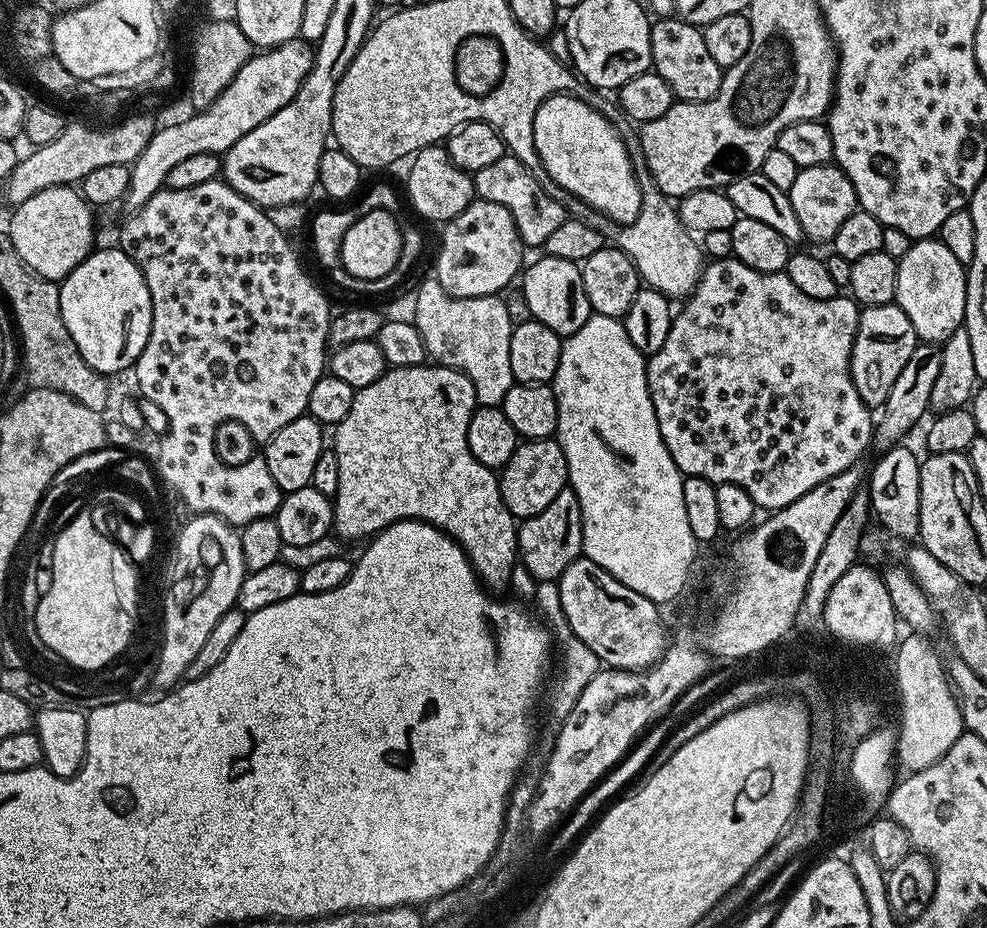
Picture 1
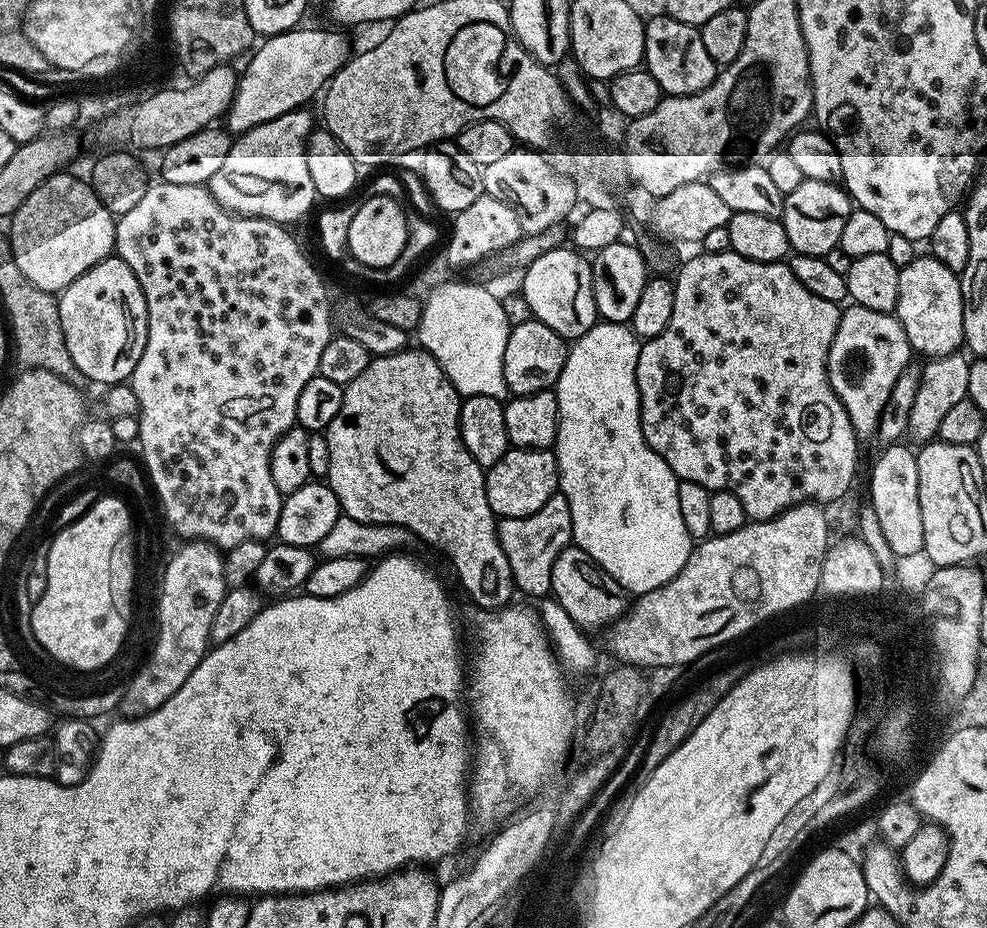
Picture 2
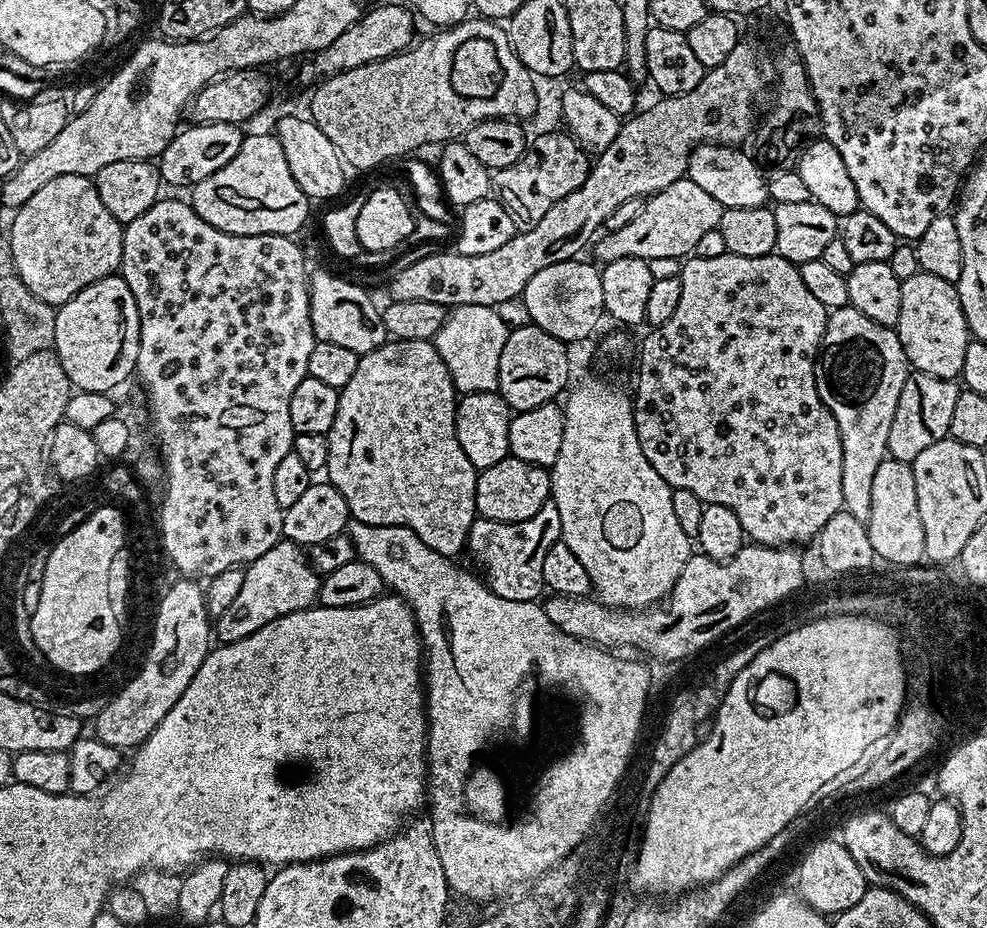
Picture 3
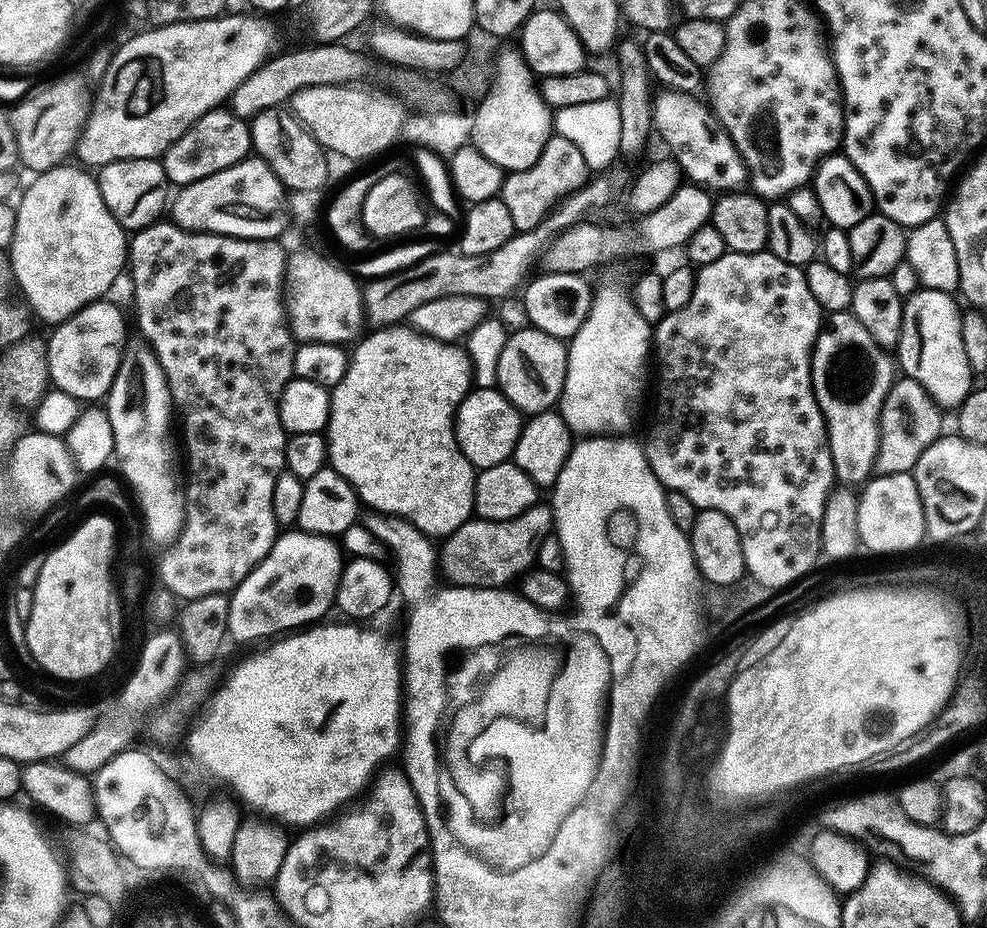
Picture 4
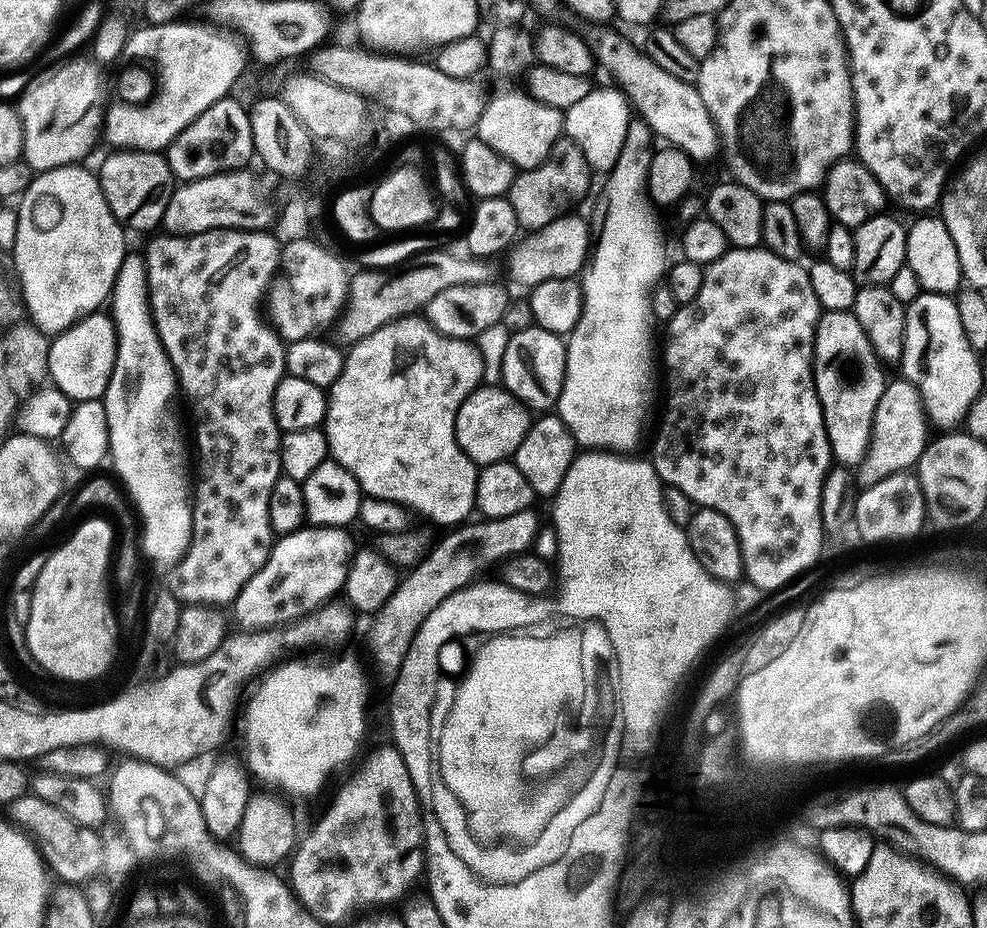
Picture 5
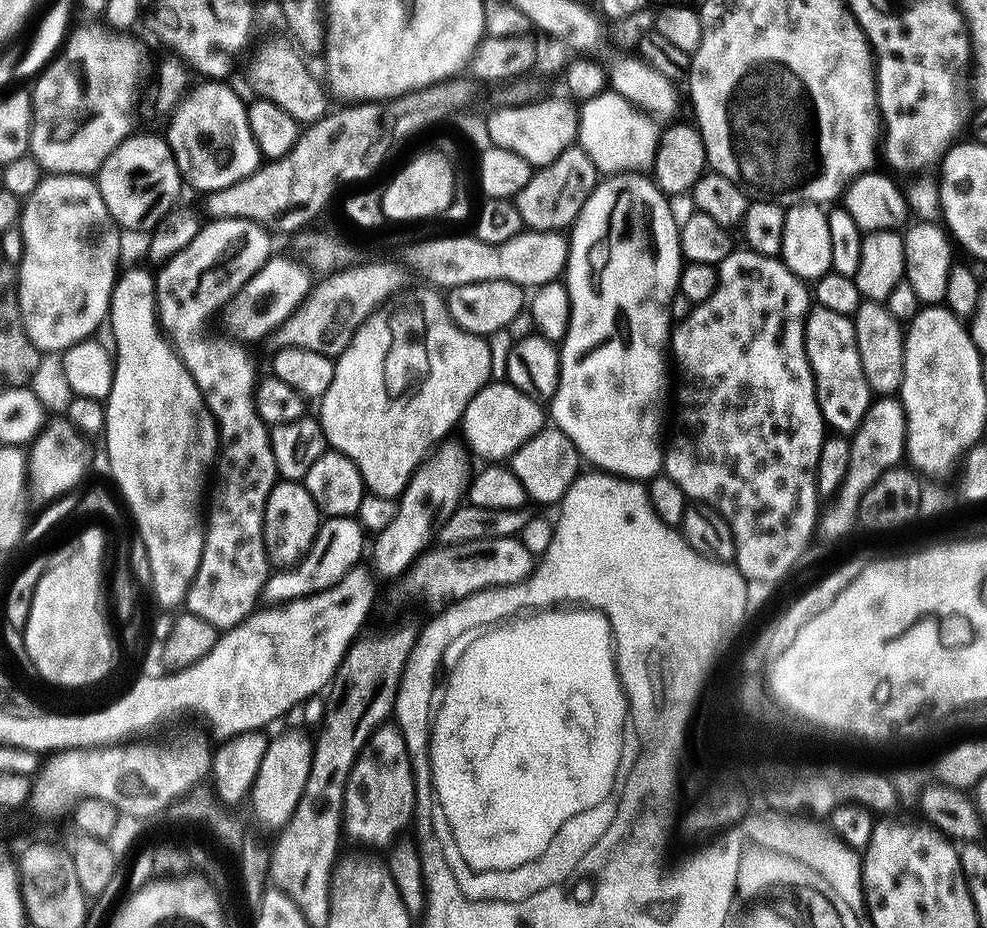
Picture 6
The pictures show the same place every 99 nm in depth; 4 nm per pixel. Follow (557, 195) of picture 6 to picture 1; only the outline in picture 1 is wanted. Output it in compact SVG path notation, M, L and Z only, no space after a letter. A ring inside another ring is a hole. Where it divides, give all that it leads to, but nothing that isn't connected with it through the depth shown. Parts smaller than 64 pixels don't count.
M506 154L498 158L498 162L478 170L472 176L472 185L476 187L476 196L486 202L498 202L498 206L506 206L516 223L520 241L529 249L539 249L562 226L566 218L564 208L555 200L552 192L542 190L538 178L526 167L517 156Z

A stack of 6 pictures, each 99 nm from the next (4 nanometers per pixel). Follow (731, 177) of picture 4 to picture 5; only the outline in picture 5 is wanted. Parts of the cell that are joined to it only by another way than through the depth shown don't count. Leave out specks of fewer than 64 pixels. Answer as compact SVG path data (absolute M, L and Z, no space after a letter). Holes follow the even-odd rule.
M604 32L594 40L594 56L600 64L613 76L615 87L624 93L629 105L638 111L639 119L652 127L653 133L660 136L661 141L675 148L681 148L694 162L708 160L718 152L718 137L706 106L700 97L695 84L687 84L674 74L666 74L662 66L658 66L639 47L636 48L624 36L616 32Z

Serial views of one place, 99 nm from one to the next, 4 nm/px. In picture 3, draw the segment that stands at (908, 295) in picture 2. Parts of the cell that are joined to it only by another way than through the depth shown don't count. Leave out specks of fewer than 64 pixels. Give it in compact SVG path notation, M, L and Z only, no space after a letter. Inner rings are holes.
M918 271L914 278L902 280L900 289L902 310L898 314L895 329L909 365L915 371L925 372L939 380L955 381L961 375L962 357L966 355L966 346L970 339L968 323L955 284L942 278L934 278L934 274Z

